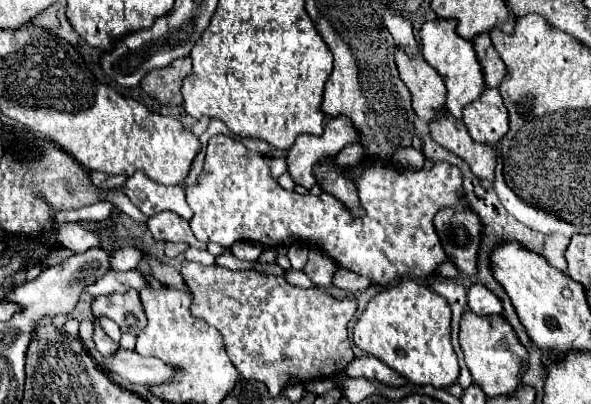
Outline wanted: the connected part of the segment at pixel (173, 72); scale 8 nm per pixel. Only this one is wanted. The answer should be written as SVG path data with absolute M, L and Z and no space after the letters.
M179 58L171 62L167 68L159 68L155 72L149 72L141 80L141 88L157 102L161 104L181 104L181 82L191 72L191 58Z

